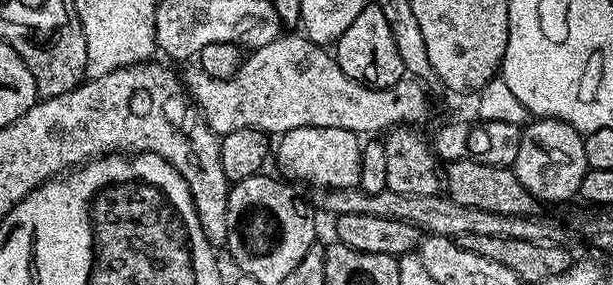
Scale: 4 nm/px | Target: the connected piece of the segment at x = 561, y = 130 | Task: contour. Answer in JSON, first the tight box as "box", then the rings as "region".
{"box":[511,118,589,203],"region":[[[558,118],[530,121],[521,131],[519,156],[515,156],[515,164],[511,169],[519,184],[523,184],[523,188],[527,188],[527,192],[531,192],[538,203],[576,199],[585,171],[589,169],[584,137],[574,126]]]}

